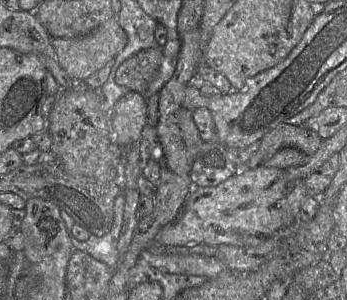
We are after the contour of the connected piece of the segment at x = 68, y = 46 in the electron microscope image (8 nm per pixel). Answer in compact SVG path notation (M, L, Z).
M114 16L86 36L74 38L51 37L51 44L54 47L60 66L73 80L83 82L108 61L114 59L126 46L127 39L125 30Z

